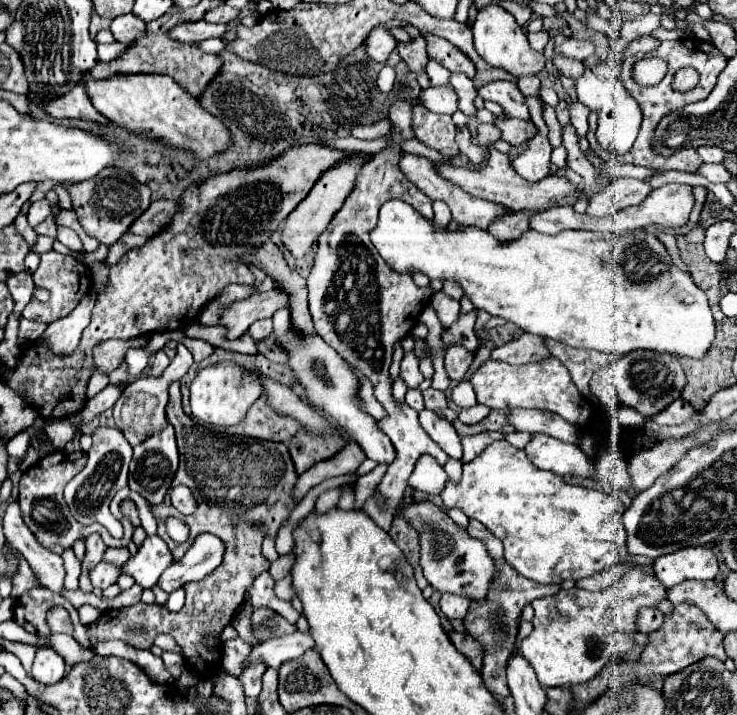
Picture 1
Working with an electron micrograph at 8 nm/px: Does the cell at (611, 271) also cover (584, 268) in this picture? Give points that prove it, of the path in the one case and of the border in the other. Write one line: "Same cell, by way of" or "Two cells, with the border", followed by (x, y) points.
Same cell, by way of (598, 275)

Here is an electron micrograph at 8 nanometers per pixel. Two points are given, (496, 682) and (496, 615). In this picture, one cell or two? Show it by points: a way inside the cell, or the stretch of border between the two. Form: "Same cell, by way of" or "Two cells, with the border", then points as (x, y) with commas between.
Same cell, by way of (499, 681)

